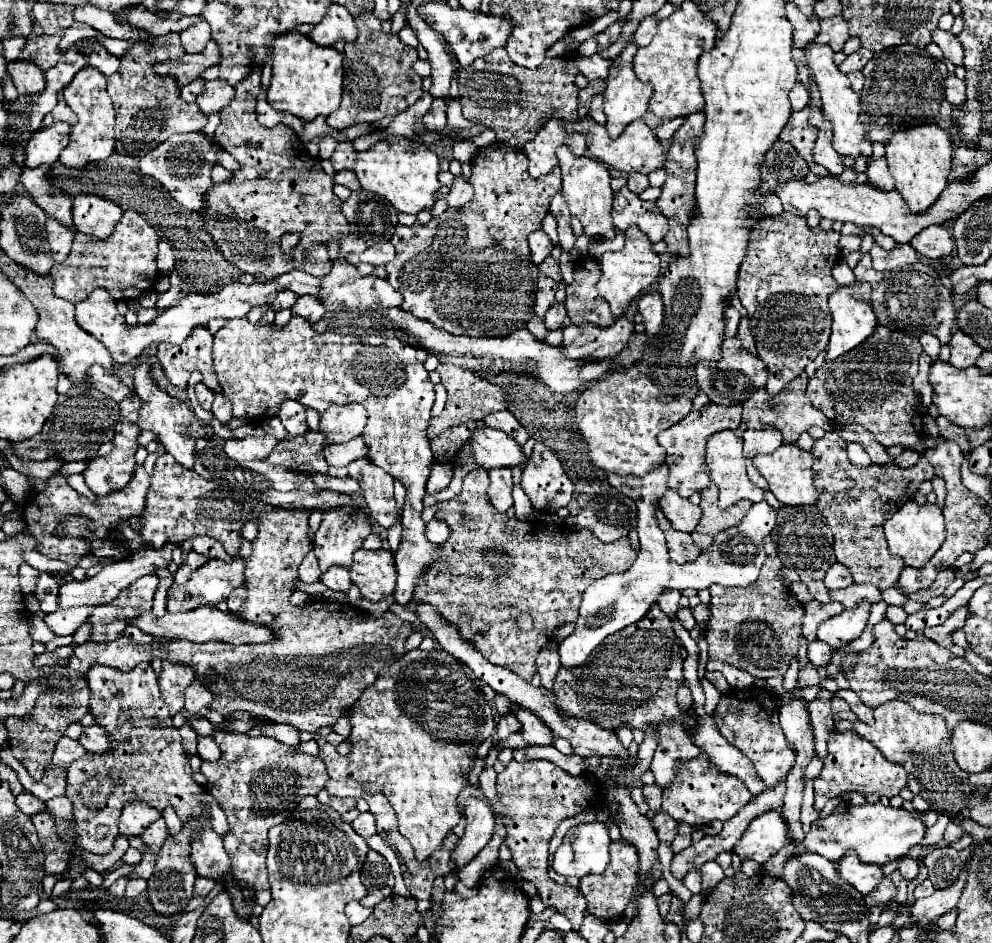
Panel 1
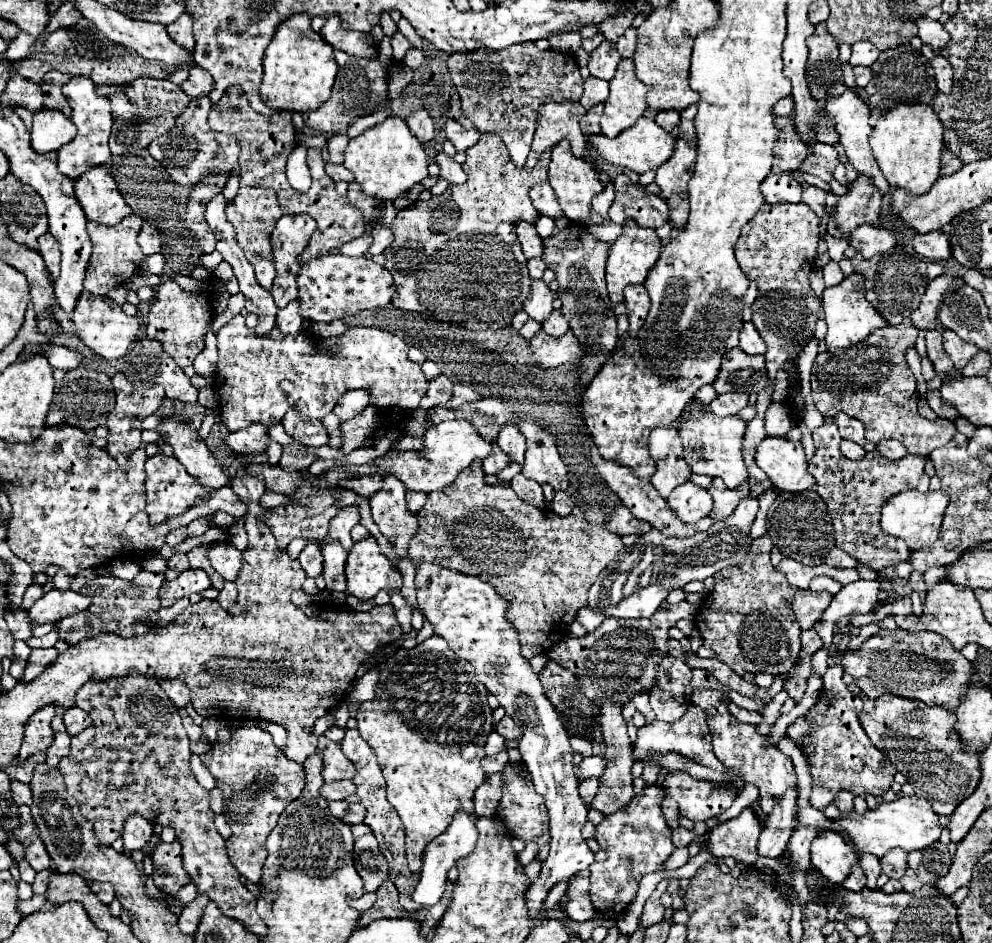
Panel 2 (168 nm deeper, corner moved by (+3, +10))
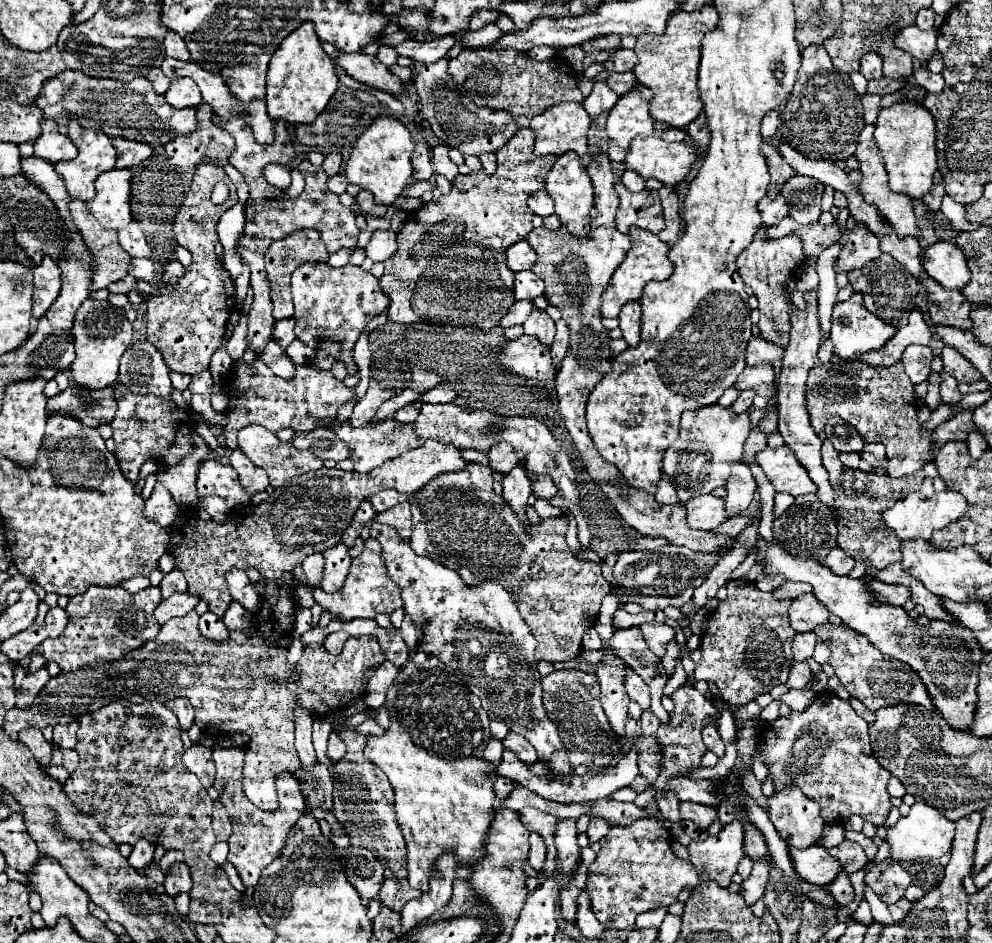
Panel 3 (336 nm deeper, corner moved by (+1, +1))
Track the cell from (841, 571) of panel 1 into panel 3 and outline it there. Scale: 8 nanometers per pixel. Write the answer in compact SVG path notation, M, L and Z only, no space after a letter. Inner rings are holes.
M835 548L835 550L831 550L831 554L827 556L825 564L827 564L831 570L835 570L835 574L839 574L839 576L847 576L847 574L853 570L855 560L853 560L851 556L843 554L843 550Z

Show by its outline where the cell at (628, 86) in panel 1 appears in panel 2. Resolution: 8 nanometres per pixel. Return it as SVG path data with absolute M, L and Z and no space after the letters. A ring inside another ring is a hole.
M623 59L611 79L611 95L605 101L605 111L601 115L601 131L605 137L617 137L645 113L647 91L649 87L635 75L633 61Z

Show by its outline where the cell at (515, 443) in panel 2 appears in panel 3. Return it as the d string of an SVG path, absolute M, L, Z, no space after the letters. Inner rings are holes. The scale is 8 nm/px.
M515 466L503 478L503 498L507 500L509 506L513 506L513 510L517 510L517 514L519 514L523 524L527 524L525 506L527 506L527 498L531 494L531 484L533 482L529 480L527 472L523 470L523 466Z

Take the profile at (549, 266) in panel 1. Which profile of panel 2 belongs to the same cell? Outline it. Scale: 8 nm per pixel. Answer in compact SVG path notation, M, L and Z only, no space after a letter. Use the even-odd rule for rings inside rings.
M541 257L529 259L527 261L527 271L529 271L529 279L541 279L545 273L545 263Z

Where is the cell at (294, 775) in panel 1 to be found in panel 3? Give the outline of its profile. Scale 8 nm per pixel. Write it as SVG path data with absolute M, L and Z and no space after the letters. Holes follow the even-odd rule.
M231 746L231 748L213 748L213 760L217 766L217 778L215 778L215 790L219 792L219 800L227 808L227 814L231 818L233 832L229 836L229 856L227 862L231 862L245 886L255 886L263 868L269 866L283 848L287 830L297 822L297 818L305 812L305 798L301 794L299 780L293 778L289 772L281 772L275 776L277 794L279 794L279 808L273 812L265 812L257 808L243 792L243 766L245 766L245 748Z

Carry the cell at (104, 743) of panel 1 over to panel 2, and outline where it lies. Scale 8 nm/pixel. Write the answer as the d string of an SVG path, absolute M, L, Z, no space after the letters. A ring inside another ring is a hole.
M79 707L67 709L65 715L63 715L63 723L65 723L67 733L69 733L71 737L73 737L73 735L79 735L83 729L91 727L91 721L89 721L87 713L85 713L83 709L79 709Z

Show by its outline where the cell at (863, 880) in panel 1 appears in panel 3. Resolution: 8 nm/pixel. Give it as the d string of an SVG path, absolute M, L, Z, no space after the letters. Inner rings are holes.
M817 844L805 850L791 848L791 858L795 862L797 874L807 882L827 886L843 872L843 866L839 864L839 860L833 858L827 850L823 850L823 846L817 846Z

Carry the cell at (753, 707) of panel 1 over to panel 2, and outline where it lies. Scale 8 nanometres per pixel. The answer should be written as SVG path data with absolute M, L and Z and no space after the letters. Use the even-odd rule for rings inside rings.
M703 689L693 691L691 703L701 707L707 713L707 725L713 735L713 751L715 757L721 759L723 765L729 765L731 769L737 769L743 775L743 781L753 783L761 795L759 795L759 805L763 811L769 815L773 805L785 795L789 787L797 787L797 777L791 765L791 759L783 755L777 747L771 747L767 743L767 737L761 737L755 731L755 725L747 725L737 721L729 711L719 711L719 691L713 689Z

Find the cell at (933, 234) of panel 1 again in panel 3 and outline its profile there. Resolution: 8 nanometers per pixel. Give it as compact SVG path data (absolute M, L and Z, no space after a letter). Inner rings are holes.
M945 240L931 244L923 252L923 268L935 282L945 288L963 290L963 286L971 278L963 252L955 244Z

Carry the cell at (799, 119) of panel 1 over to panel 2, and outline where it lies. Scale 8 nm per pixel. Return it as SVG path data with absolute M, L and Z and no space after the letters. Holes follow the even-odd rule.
M789 117L775 119L779 127L779 137L775 143L775 165L773 173L793 173L807 157L807 145L801 141L797 129L791 125Z

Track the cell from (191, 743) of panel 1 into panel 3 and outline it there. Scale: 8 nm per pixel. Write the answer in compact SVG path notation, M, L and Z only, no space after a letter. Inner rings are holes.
M195 742L195 744L191 744L191 748L185 750L183 762L187 764L187 768L193 774L197 774L197 778L201 780L201 784L205 788L213 786L213 782L215 782L215 762L211 758L211 748Z

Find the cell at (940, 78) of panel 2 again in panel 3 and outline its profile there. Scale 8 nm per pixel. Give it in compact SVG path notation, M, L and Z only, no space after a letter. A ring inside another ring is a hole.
M919 68L919 70L913 72L913 78L919 86L927 88L927 92L931 92L931 94L941 94L943 92L945 80L943 80L941 74L933 74L927 68Z

